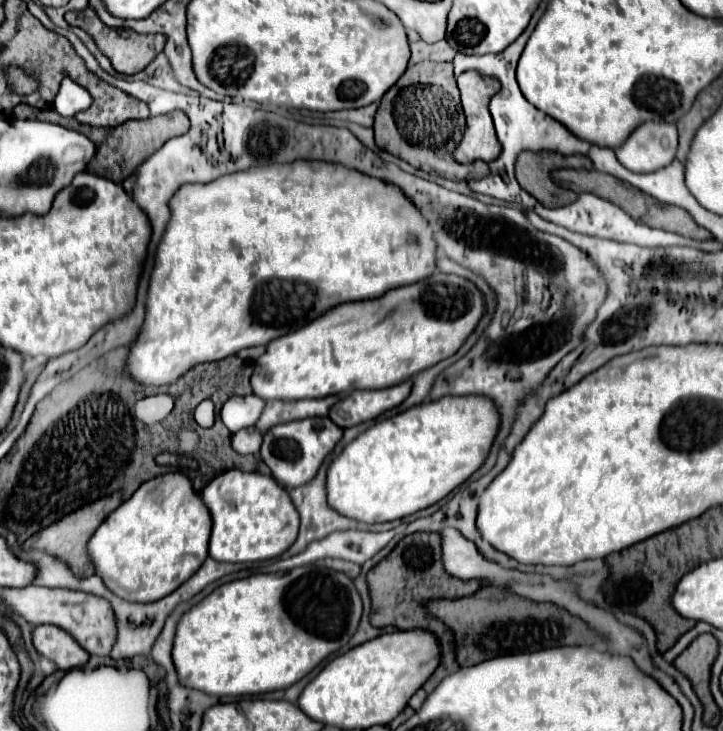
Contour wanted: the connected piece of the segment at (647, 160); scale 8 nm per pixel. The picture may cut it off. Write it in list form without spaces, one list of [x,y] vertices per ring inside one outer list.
[[[647,121],[615,149],[619,161],[631,171],[657,171],[675,159],[677,127],[665,121]]]

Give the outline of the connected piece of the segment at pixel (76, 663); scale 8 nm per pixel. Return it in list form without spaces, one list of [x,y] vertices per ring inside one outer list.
[[[37,625],[33,631],[33,645],[63,671],[77,669],[89,661],[89,653],[57,625]]]

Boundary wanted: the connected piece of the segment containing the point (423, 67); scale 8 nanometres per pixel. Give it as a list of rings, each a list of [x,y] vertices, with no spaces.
[[[421,61],[409,67],[407,73],[383,95],[373,129],[377,147],[427,173],[451,181],[475,181],[489,175],[489,165],[483,161],[461,165],[453,159],[453,151],[465,133],[465,115],[451,61]]]

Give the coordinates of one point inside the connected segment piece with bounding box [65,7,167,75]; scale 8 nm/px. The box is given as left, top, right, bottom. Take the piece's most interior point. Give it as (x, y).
(130, 52)

